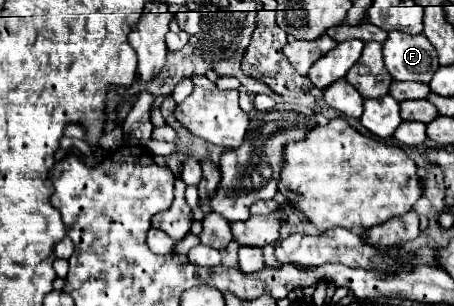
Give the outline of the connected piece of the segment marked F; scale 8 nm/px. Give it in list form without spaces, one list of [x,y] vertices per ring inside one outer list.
[[[390,32],[388,40],[384,42],[384,66],[392,74],[394,80],[418,80],[418,82],[430,82],[438,64],[438,54],[434,46],[428,42],[424,34],[404,34],[404,32]]]

